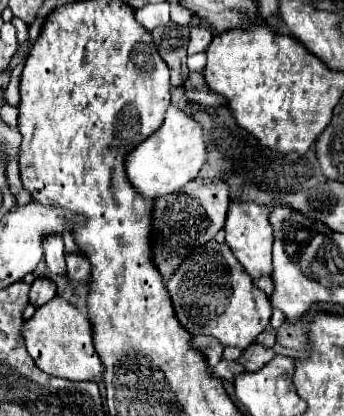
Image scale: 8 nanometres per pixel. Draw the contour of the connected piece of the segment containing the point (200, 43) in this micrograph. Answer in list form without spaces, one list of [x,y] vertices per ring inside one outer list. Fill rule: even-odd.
[[[195,26],[191,28],[191,40],[189,40],[187,53],[188,55],[193,55],[195,52],[205,52],[209,42],[211,42],[211,30],[205,28],[205,26]]]

